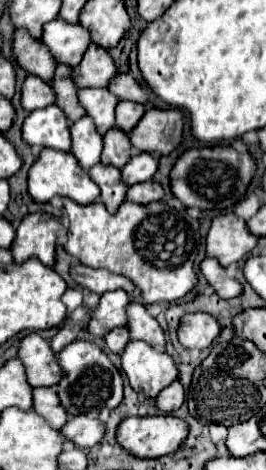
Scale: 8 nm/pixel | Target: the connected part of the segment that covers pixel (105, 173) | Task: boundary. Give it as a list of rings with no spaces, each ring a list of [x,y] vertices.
[[[96,164],[90,168],[88,174],[100,186],[100,190],[102,190],[100,198],[106,204],[106,208],[110,210],[110,214],[118,212],[118,208],[126,200],[126,192],[128,192],[128,186],[122,182],[120,170],[114,166]]]

